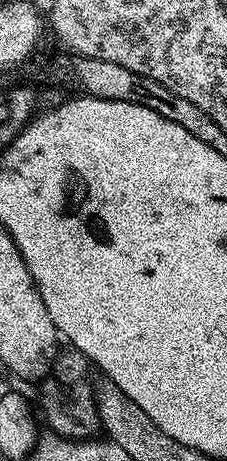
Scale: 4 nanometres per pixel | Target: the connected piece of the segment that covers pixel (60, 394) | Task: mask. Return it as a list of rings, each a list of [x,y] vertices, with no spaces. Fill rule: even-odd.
[[[63,349],[58,352],[58,355],[55,358],[55,363],[51,367],[51,371],[48,372],[48,374],[41,380],[41,386],[43,386],[43,388],[41,388],[39,391],[39,403],[41,406],[43,406],[43,417],[41,413],[41,419],[43,423],[44,421],[47,422],[48,425],[51,426],[48,428],[50,428],[54,434],[60,435],[62,439],[89,439],[92,438],[92,436],[94,436],[96,432],[100,430],[99,414],[97,413],[97,405],[95,404],[95,387],[93,386],[93,382],[91,383],[91,371],[93,372],[93,367],[92,364],[87,362],[87,359],[85,356],[83,356],[83,354],[80,353],[80,351],[76,351],[74,349],[66,350],[67,351]]]

